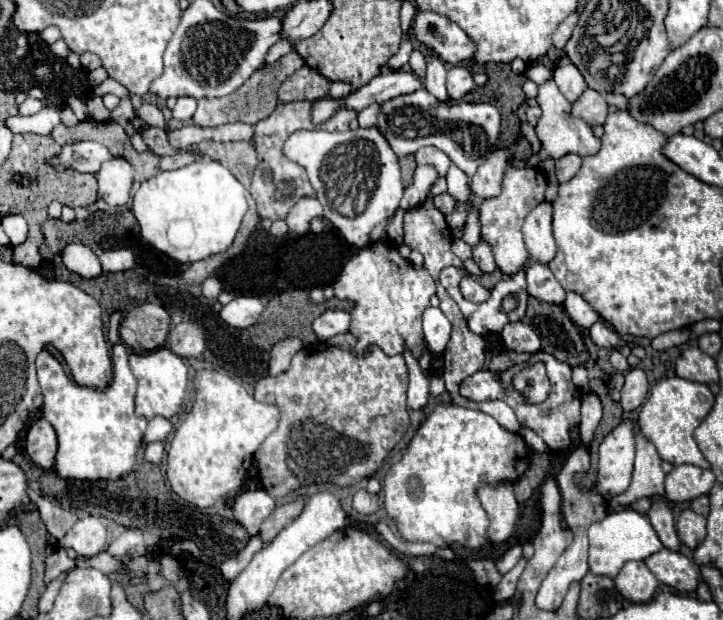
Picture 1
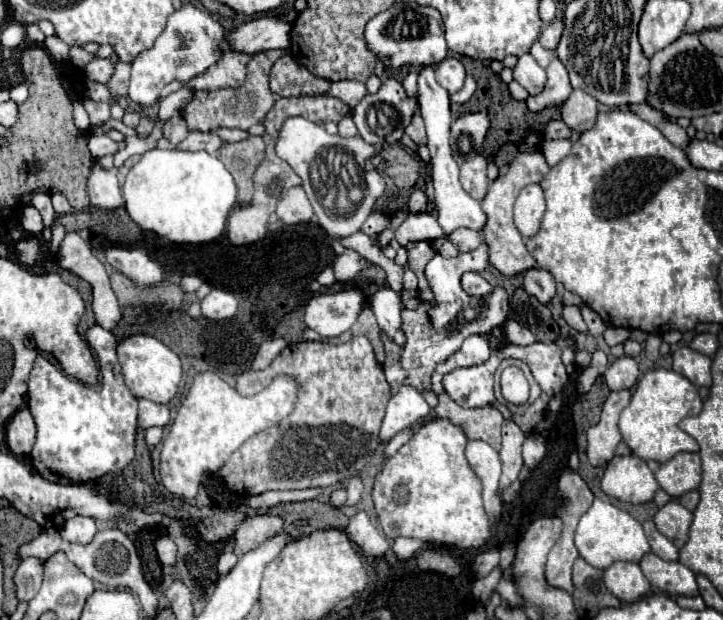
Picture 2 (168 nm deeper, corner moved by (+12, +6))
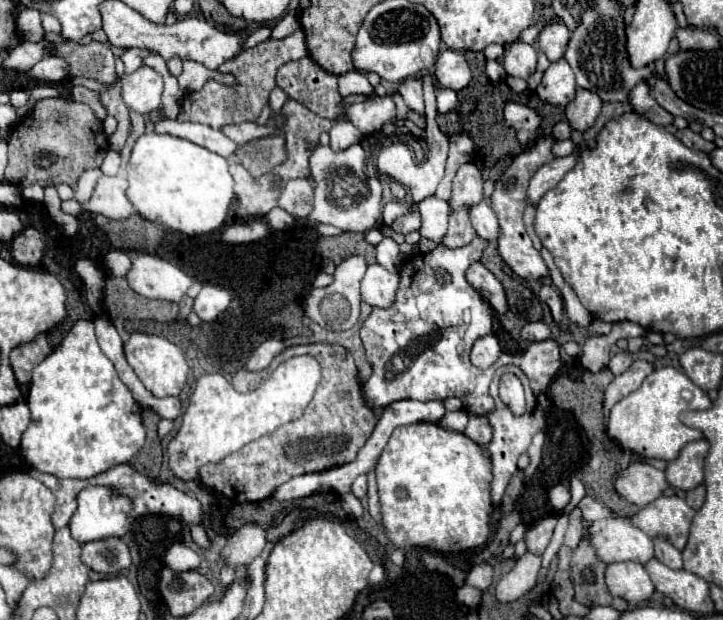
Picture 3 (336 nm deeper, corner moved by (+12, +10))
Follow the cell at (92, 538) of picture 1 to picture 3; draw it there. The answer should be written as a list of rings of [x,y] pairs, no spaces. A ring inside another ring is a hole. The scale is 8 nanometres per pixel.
[[[88,486],[78,492],[76,496],[78,508],[70,520],[72,538],[80,544],[102,540],[102,538],[122,538],[130,530],[130,512],[132,512],[132,498],[120,494],[112,486]]]

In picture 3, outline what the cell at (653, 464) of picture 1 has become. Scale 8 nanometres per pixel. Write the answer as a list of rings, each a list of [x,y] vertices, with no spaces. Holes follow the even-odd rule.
[[[630,464],[616,478],[616,490],[632,504],[646,506],[668,488],[666,474],[650,464]]]

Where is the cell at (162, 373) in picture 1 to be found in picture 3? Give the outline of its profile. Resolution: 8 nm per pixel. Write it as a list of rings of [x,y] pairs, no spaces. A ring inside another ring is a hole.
[[[134,332],[130,340],[124,346],[124,354],[140,382],[146,386],[148,392],[152,392],[156,398],[166,398],[166,396],[178,396],[186,384],[188,378],[188,364],[184,358],[184,352],[168,342],[166,338],[152,336],[152,334],[142,334]]]

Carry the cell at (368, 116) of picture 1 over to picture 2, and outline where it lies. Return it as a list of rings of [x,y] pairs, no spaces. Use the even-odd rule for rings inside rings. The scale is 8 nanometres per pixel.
[[[344,116],[340,122],[338,122],[338,134],[340,136],[356,136],[358,132],[356,132],[356,124],[354,124],[354,120],[350,118],[350,116]]]

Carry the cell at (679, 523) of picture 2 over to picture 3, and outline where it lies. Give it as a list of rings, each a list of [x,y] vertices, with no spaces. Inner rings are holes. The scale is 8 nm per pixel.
[[[660,496],[630,516],[630,520],[650,538],[666,538],[672,546],[682,550],[686,546],[694,514],[696,512],[684,502],[684,498]]]

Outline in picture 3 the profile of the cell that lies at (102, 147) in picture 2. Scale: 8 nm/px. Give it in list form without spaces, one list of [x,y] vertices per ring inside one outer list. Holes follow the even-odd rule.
[[[162,120],[154,126],[156,132],[162,134],[172,134],[172,136],[180,136],[186,138],[194,144],[200,144],[204,148],[208,148],[210,152],[216,152],[224,158],[230,158],[236,154],[238,144],[234,140],[230,140],[228,136],[222,134],[222,130],[214,130],[210,126],[204,124],[194,124],[194,122],[178,122],[178,120]]]

